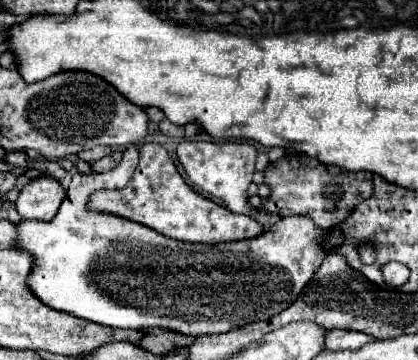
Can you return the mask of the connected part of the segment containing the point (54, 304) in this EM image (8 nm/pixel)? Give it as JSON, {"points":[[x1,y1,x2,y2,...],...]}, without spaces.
{"points":[[136,146,124,150,121,162,110,172,102,174,74,174,66,198,58,214,50,222,22,220,18,224,16,248,34,256,34,272,30,274,30,290,50,308,74,314,78,318,110,326,110,328,164,328,182,332,188,336,220,334,250,322,268,320,286,310,302,288,310,282,322,260,328,256,326,236,328,230,316,228,306,216,288,216,276,222,266,234,252,240,224,242,216,246,180,242,162,236,154,230,128,219,95,212,84,208,94,190,118,190,130,182,134,168,138,166,140,152]]}

